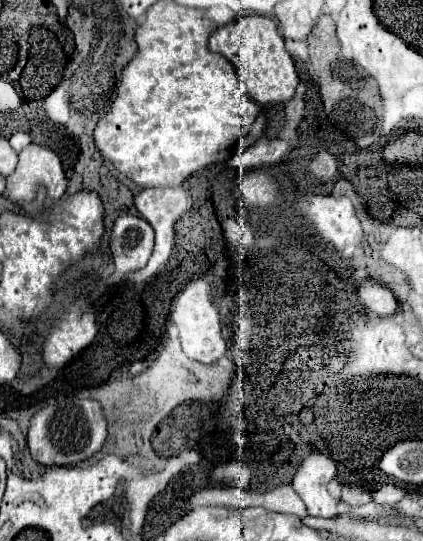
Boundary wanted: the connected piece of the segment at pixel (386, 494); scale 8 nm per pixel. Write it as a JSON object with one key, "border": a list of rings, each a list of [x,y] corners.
{"border":[[[384,484],[384,486],[380,486],[380,488],[372,494],[372,500],[378,502],[378,504],[394,506],[404,494],[406,494],[406,490],[404,490],[402,486],[396,486],[396,484]]]}

